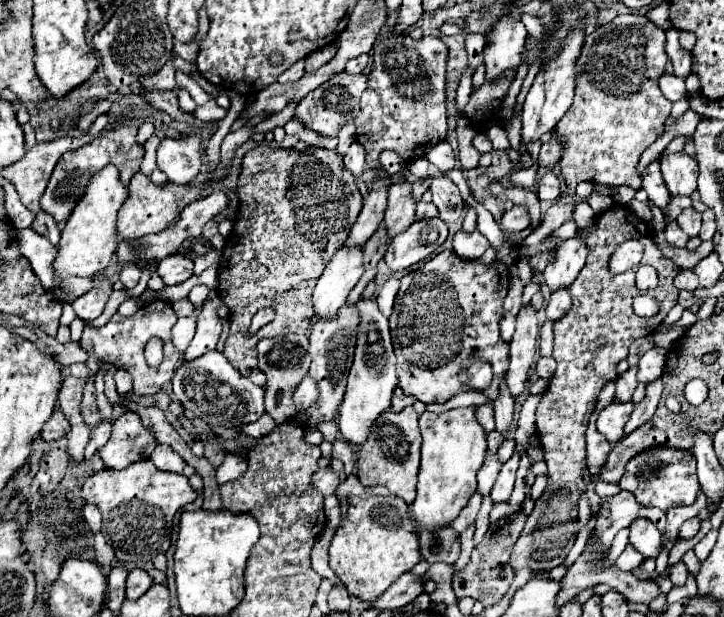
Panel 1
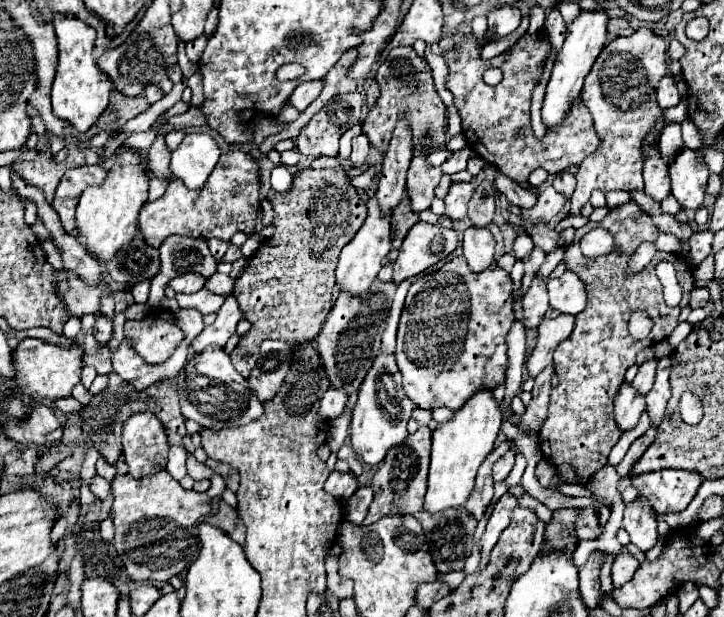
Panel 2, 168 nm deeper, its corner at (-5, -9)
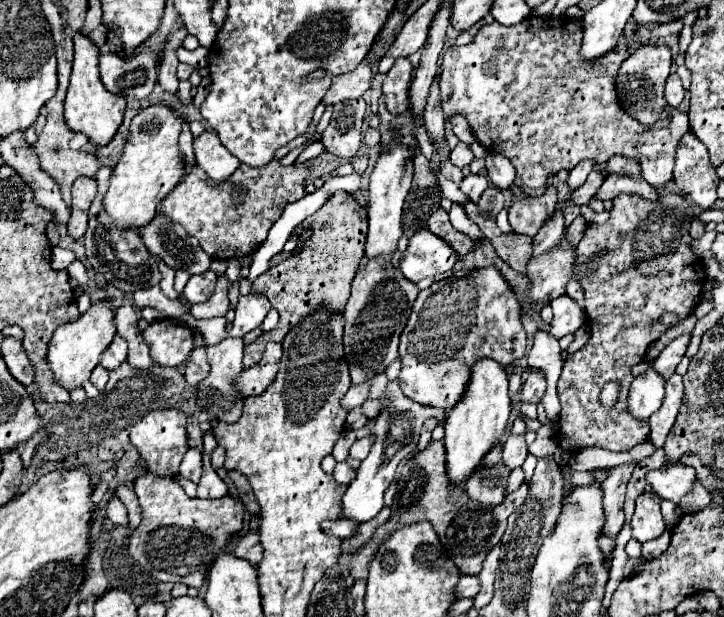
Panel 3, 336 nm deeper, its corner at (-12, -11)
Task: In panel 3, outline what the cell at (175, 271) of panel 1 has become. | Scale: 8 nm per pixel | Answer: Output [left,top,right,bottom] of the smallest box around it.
[182,270,218,304]

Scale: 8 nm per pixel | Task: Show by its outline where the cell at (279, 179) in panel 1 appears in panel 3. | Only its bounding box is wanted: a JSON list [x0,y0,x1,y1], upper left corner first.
[244,192,366,368]

